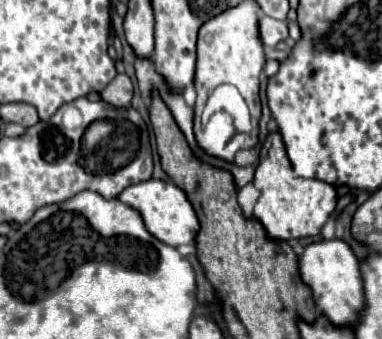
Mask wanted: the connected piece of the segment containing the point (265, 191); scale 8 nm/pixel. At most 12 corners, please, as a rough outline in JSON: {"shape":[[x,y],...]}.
{"shape":[[280,133],[262,145],[254,217],[274,241],[318,235],[330,183],[294,175]]}

